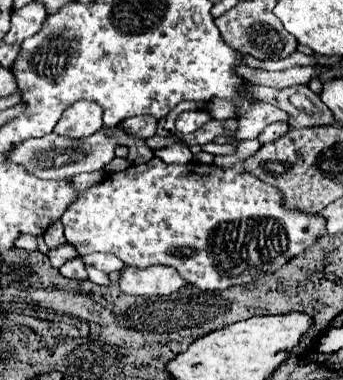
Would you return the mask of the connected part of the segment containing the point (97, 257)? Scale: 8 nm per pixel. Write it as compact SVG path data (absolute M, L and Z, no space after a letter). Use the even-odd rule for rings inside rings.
M90 253L90 255L84 257L84 263L92 265L92 267L96 267L100 271L106 271L106 273L120 271L124 267L124 263L112 253Z

